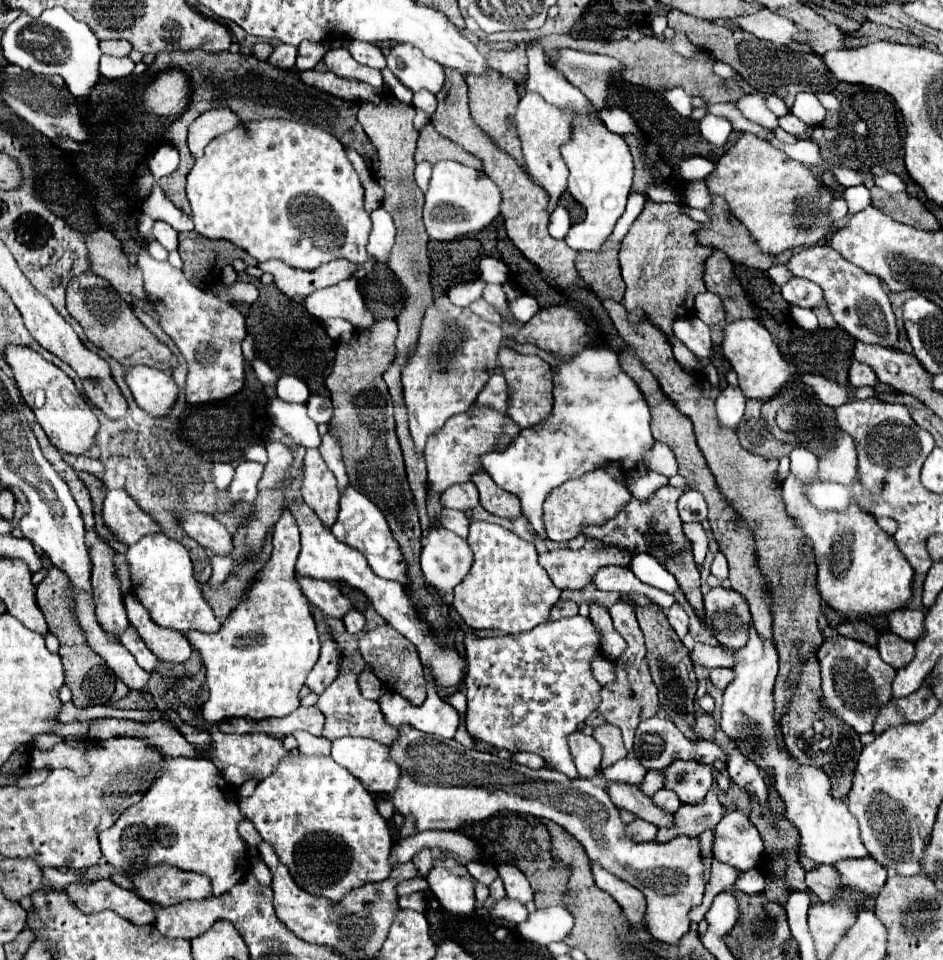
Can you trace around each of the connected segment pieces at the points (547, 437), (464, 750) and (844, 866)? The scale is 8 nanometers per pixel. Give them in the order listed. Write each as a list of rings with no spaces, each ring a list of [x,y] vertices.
[[[590,347],[584,349],[570,359],[560,359],[554,353],[548,353],[554,359],[554,411],[550,419],[538,427],[522,429],[514,445],[510,445],[504,453],[486,453],[480,457],[482,467],[490,473],[498,487],[508,493],[514,493],[522,503],[522,513],[532,523],[534,531],[542,537],[542,501],[544,497],[558,485],[568,479],[576,479],[578,475],[602,467],[606,461],[620,461],[622,469],[628,473],[627,488],[638,501],[649,500],[658,487],[668,485],[668,477],[652,471],[648,467],[646,455],[652,449],[654,437],[650,431],[650,411],[644,395],[640,393],[638,385],[622,371],[618,357],[614,351],[606,347]]]
[[[402,725],[398,729],[398,739],[390,745],[390,759],[400,767],[400,781],[396,791],[390,795],[396,811],[402,817],[412,817],[416,831],[426,829],[456,829],[462,823],[474,823],[478,819],[486,819],[502,809],[530,813],[534,817],[550,819],[566,831],[570,831],[586,849],[590,859],[598,859],[598,863],[618,879],[628,881],[638,887],[648,901],[646,909],[646,929],[650,935],[664,943],[676,943],[690,925],[688,911],[690,907],[702,901],[702,893],[706,888],[705,875],[702,875],[702,859],[699,839],[676,837],[668,843],[634,843],[624,837],[624,823],[620,821],[618,809],[612,805],[604,787],[592,785],[590,779],[566,779],[566,775],[556,775],[550,769],[532,771],[524,765],[516,765],[514,761],[500,759],[492,753],[482,753],[470,747],[464,747],[456,739],[444,739],[438,735],[422,733],[414,727]]]
[[[854,859],[854,861],[844,861],[834,865],[842,881],[856,893],[868,893],[868,895],[878,895],[882,885],[886,883],[888,869],[876,863],[874,859]]]

